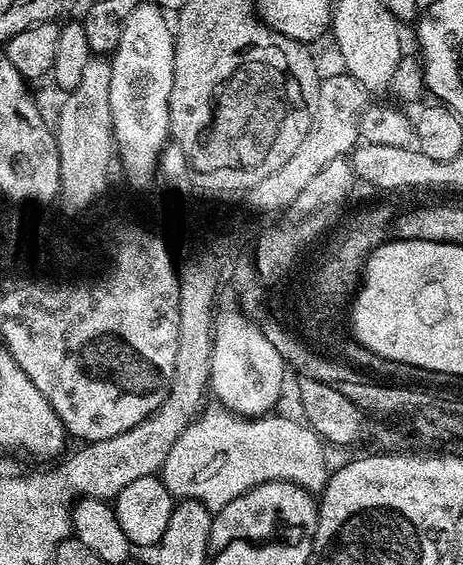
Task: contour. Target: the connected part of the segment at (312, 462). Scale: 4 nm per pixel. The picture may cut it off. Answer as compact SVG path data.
M221 406L209 408L207 407L198 419L184 430L184 434L178 439L176 446L172 446L164 462L160 478L165 482L171 496L178 500L195 500L206 508L217 510L269 480L292 482L308 489L312 494L321 493L325 488L328 479L328 448L322 437L317 436L309 424L301 419L289 420L288 417L276 416L277 414L246 419Z

